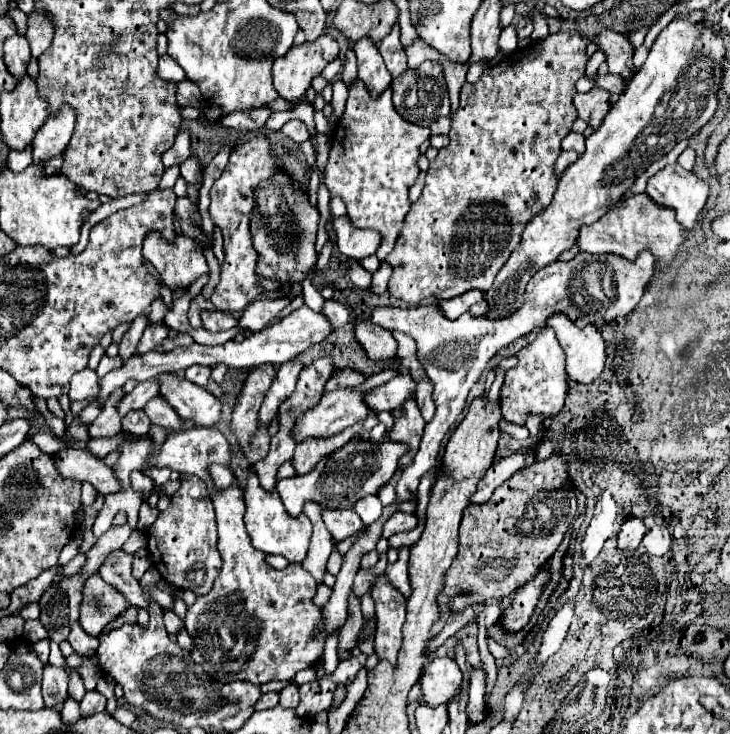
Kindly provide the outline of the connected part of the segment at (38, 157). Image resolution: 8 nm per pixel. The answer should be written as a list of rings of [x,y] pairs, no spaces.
[[[63,107],[57,117],[49,117],[33,139],[33,161],[43,165],[61,155],[73,135],[73,125],[75,111],[71,107]]]

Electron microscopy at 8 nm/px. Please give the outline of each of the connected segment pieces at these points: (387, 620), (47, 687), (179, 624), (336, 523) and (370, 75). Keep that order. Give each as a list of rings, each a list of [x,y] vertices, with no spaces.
[[[385,575],[377,577],[371,587],[377,613],[377,633],[375,633],[375,653],[379,659],[387,659],[391,665],[397,663],[401,649],[401,629],[405,623],[405,597],[395,591]]]
[[[45,663],[45,669],[43,669],[45,707],[55,707],[59,701],[67,697],[67,681],[69,681],[69,675],[65,673],[65,669]]]
[[[167,611],[165,615],[163,615],[163,619],[165,619],[165,627],[167,627],[167,633],[169,635],[177,635],[185,625],[183,625],[183,621],[173,613],[173,611]]]
[[[323,511],[323,521],[327,525],[327,529],[331,531],[335,541],[343,541],[351,535],[355,535],[355,531],[361,531],[365,525],[361,521],[361,517],[355,511]]]
[[[361,39],[353,47],[357,57],[357,73],[365,87],[373,93],[371,97],[379,97],[391,85],[391,75],[383,63],[383,57],[371,39]]]

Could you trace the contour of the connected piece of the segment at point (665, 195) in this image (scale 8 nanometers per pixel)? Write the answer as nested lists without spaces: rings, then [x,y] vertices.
[[[679,163],[663,167],[647,181],[645,193],[661,207],[675,209],[677,221],[693,231],[709,197],[709,183]]]

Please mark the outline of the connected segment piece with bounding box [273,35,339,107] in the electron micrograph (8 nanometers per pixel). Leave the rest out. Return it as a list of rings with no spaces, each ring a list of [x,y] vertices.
[[[321,35],[313,43],[303,43],[291,47],[289,53],[273,63],[273,87],[291,107],[295,107],[301,97],[305,97],[311,87],[313,77],[321,75],[327,63],[331,63],[339,53],[337,41],[329,35]]]

